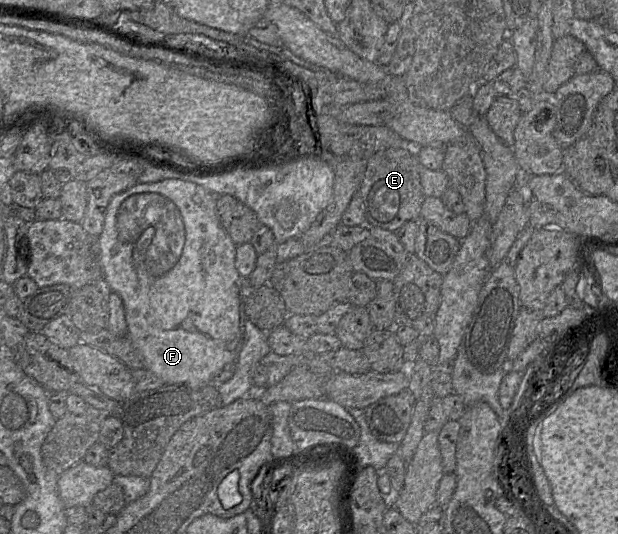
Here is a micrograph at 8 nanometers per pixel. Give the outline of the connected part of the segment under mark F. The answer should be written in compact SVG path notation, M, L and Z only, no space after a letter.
M164 179L154 183L137 183L126 191L115 194L106 209L103 230L97 238L100 247L102 282L107 290L120 295L127 322L127 336L138 353L143 368L158 376L164 384L185 384L192 388L199 388L211 384L215 377L229 363L236 363L238 355L245 343L244 311L247 289L256 288L248 285L236 267L236 247L221 226L216 215L216 195L203 186L181 179Z

